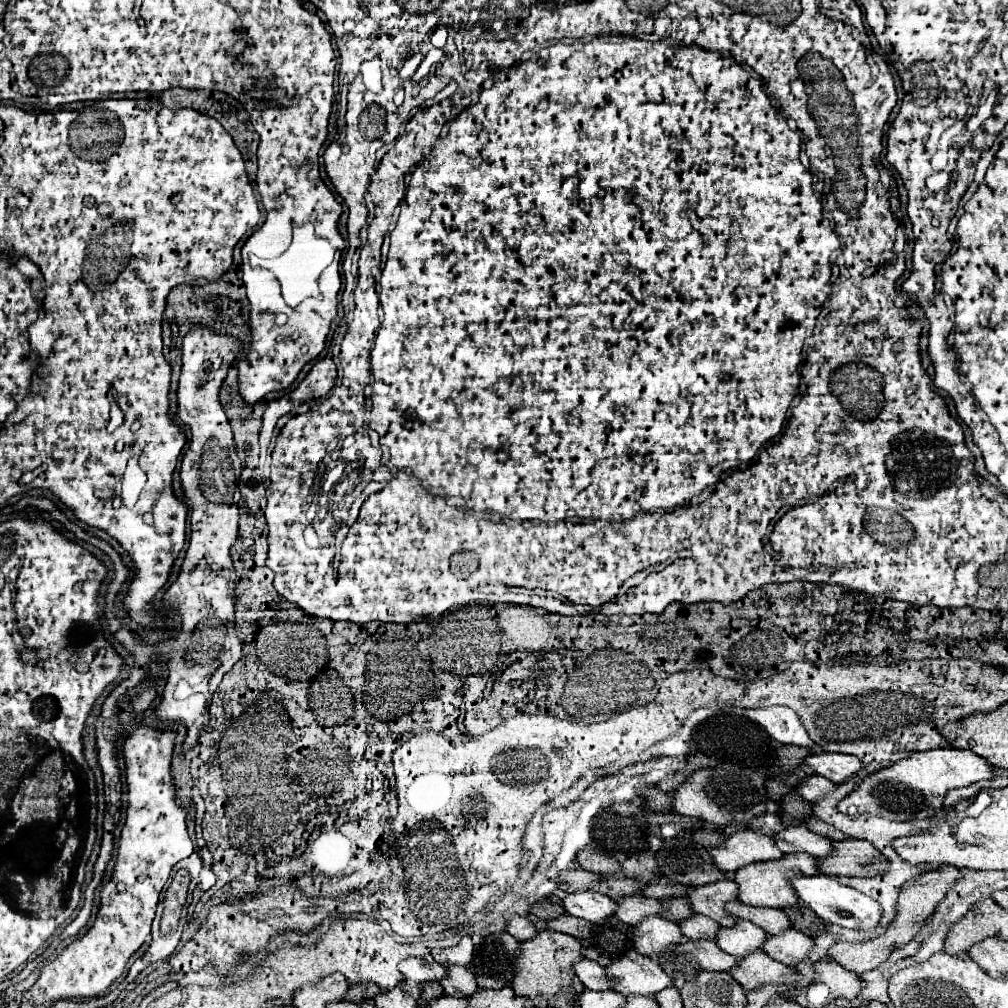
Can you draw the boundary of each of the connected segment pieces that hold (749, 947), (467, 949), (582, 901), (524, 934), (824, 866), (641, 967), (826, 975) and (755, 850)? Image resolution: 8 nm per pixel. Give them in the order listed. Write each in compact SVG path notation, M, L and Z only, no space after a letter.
M737 920L737 926L721 928L721 934L717 934L717 946L727 954L743 960L751 952L763 950L763 944L767 938L769 938L767 932L755 926L753 922Z
M463 936L461 942L455 948L447 948L447 950L433 950L433 958L435 962L443 964L443 966L469 966L475 954L475 944L469 936Z
M581 890L567 894L563 898L563 906L571 916L583 918L591 924L603 924L617 912L617 902L595 890Z
M511 916L507 920L507 932L511 936L515 936L519 942L527 942L527 938L535 938L535 934L539 932L539 928L523 916Z
M867 840L835 842L829 858L821 858L819 866L829 876L877 876L879 852Z
M647 956L619 958L605 970L613 978L615 990L621 992L623 996L629 994L653 996L673 986L673 978L661 968L661 964Z
M817 962L815 970L819 972L819 982L829 986L831 1000L855 1000L863 990L863 980L859 974L841 968L837 962Z
M745 830L729 836L721 846L713 848L711 856L713 856L713 862L719 866L719 870L733 874L743 866L781 858L783 852L777 850L777 844L773 838L753 830Z

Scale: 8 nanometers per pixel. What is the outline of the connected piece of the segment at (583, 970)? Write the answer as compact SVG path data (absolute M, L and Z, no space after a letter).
M583 958L581 962L577 962L575 966L575 974L579 976L579 980L585 984L585 988L589 990L599 990L599 992L605 992L605 990L611 990L611 978L605 974L605 970L595 962L595 960L589 960L589 958Z

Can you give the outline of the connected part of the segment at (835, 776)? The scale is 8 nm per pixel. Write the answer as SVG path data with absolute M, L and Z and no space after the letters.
M821 752L821 754L811 754L805 758L805 764L809 764L817 774L829 778L835 784L843 784L849 778L857 776L863 768L861 760L849 754L831 754L831 752Z

